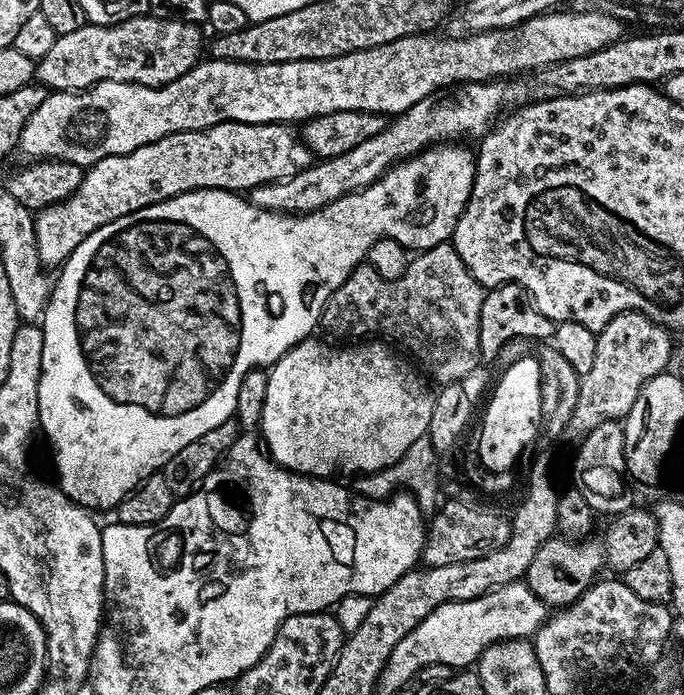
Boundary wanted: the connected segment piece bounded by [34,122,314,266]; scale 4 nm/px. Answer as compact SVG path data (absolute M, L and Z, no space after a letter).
M222 122L221 124L215 124L209 128L203 128L202 130L194 130L193 132L179 132L178 134L170 134L166 138L158 138L154 142L150 142L146 146L138 146L138 150L134 150L130 154L122 154L121 156L111 156L110 158L102 158L97 164L92 165L87 169L82 178L82 182L78 186L78 190L74 194L70 194L70 198L66 198L61 204L55 204L54 206L46 206L39 209L35 213L34 219L36 222L36 245L38 246L38 254L40 260L45 266L63 265L67 260L69 254L83 242L90 234L94 234L94 230L98 226L106 226L106 222L114 222L114 218L122 218L126 214L134 214L138 210L142 210L146 206L154 206L158 202L163 200L169 200L174 198L178 194L186 194L187 192L193 192L194 190L206 190L207 188L217 188L218 190L226 190L227 192L234 192L237 194L251 193L253 188L262 186L263 184L275 184L277 180L289 180L294 174L298 174L302 170L312 167L314 163L314 157L312 152L304 141L300 139L299 135L295 131L291 132L287 123L281 122L278 124L243 124L242 122Z

